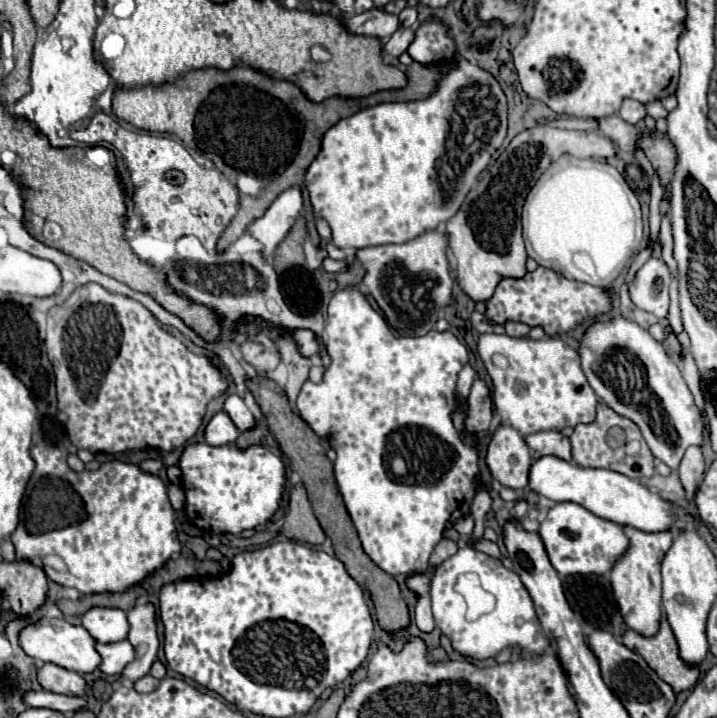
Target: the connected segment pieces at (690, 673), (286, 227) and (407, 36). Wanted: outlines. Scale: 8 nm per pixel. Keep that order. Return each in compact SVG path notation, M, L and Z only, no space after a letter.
M661 618L661 628L655 636L645 638L633 630L627 630L621 640L629 650L635 650L651 670L657 672L657 676L667 682L675 694L689 690L697 684L699 678L699 668L687 666L679 658L677 642L671 632L671 626L667 618Z
M291 188L281 192L275 198L275 202L267 208L267 212L247 226L247 234L253 236L257 242L261 242L265 258L275 252L279 242L291 230L301 208L303 208L301 190Z
M399 28L397 32L391 34L391 38L383 44L383 54L391 54L393 58L401 56L407 46L411 44L411 38L415 34L415 28Z

